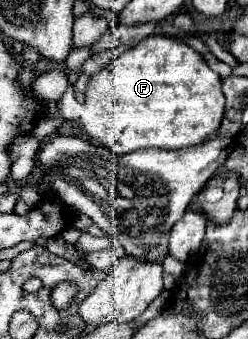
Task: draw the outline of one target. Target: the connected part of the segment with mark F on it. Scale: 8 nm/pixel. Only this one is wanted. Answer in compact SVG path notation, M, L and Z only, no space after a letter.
M147 37L91 77L85 103L63 103L61 97L57 117L41 119L33 133L41 141L55 133L63 121L73 119L117 155L133 153L135 147L177 149L197 145L215 135L221 125L225 111L221 83L223 77L211 71L189 45L169 37Z

